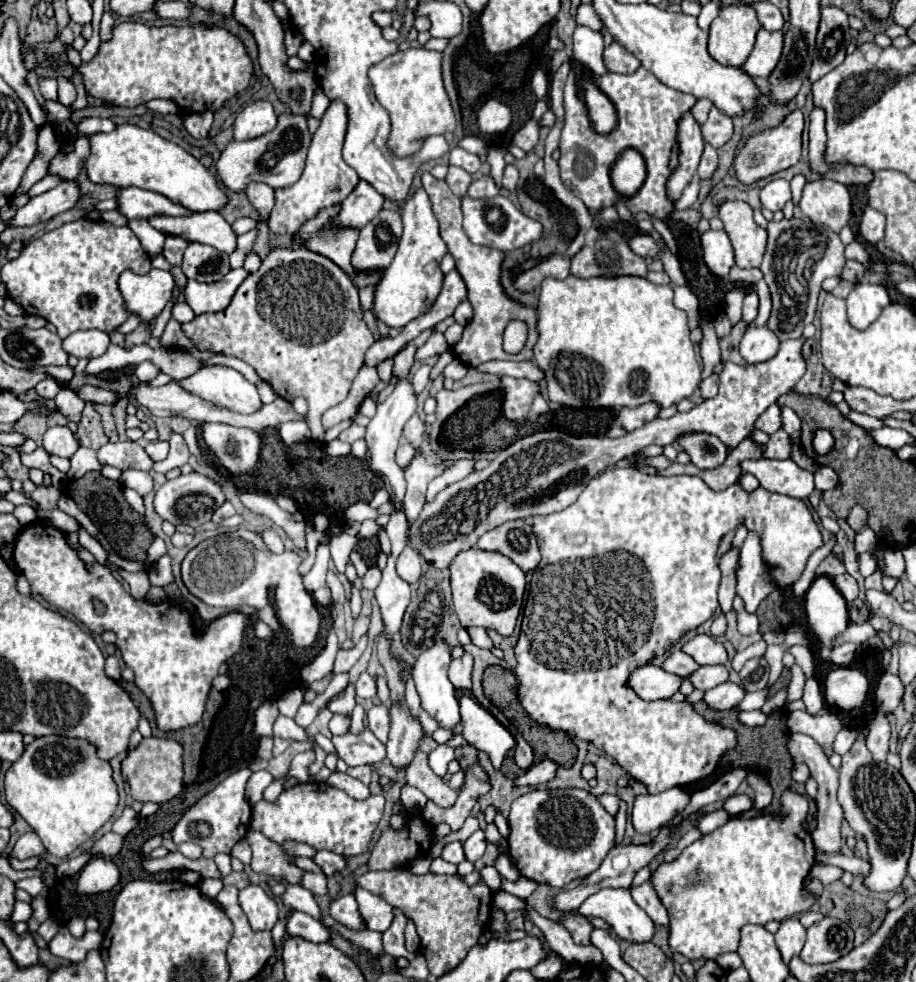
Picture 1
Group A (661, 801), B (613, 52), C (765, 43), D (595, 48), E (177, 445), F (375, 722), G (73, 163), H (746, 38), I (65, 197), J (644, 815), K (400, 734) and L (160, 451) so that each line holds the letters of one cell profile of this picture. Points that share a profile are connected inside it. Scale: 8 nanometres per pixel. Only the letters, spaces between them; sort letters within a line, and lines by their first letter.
A J
B
C
D
E
F
G
H
I
K
L

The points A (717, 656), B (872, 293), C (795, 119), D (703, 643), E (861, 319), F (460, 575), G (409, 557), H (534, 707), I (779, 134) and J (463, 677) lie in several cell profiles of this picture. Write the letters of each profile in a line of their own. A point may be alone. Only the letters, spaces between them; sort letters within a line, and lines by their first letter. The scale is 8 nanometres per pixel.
A D
B E
C I
F
G
H
J

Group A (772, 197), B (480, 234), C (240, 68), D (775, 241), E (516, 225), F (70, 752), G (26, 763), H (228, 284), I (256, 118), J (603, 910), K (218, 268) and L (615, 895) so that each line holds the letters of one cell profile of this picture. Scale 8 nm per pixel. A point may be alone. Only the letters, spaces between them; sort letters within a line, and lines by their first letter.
A
B E
C
D
F G
H
I
J L
K

